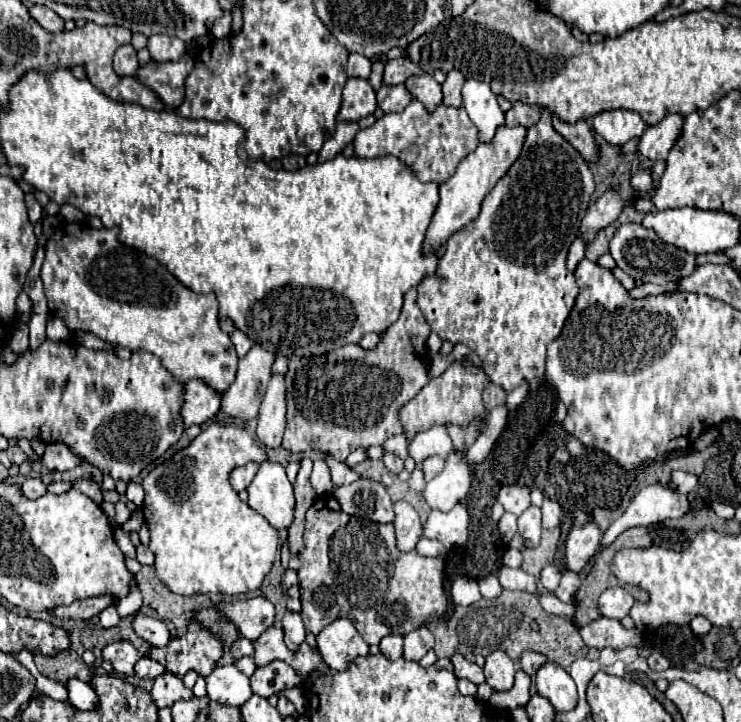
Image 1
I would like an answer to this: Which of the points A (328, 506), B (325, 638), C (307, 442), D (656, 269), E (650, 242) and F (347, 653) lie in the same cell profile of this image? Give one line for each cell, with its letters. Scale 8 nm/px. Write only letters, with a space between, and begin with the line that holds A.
A
B F
C
D E

